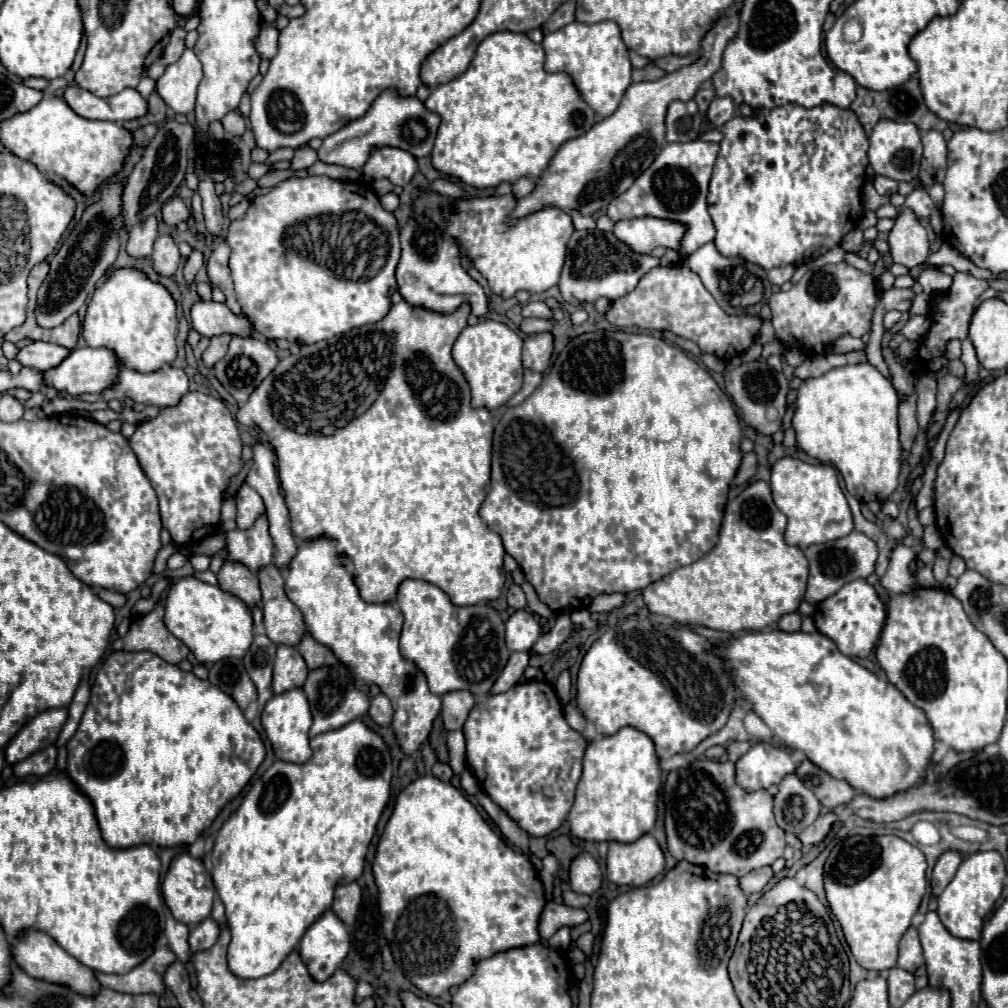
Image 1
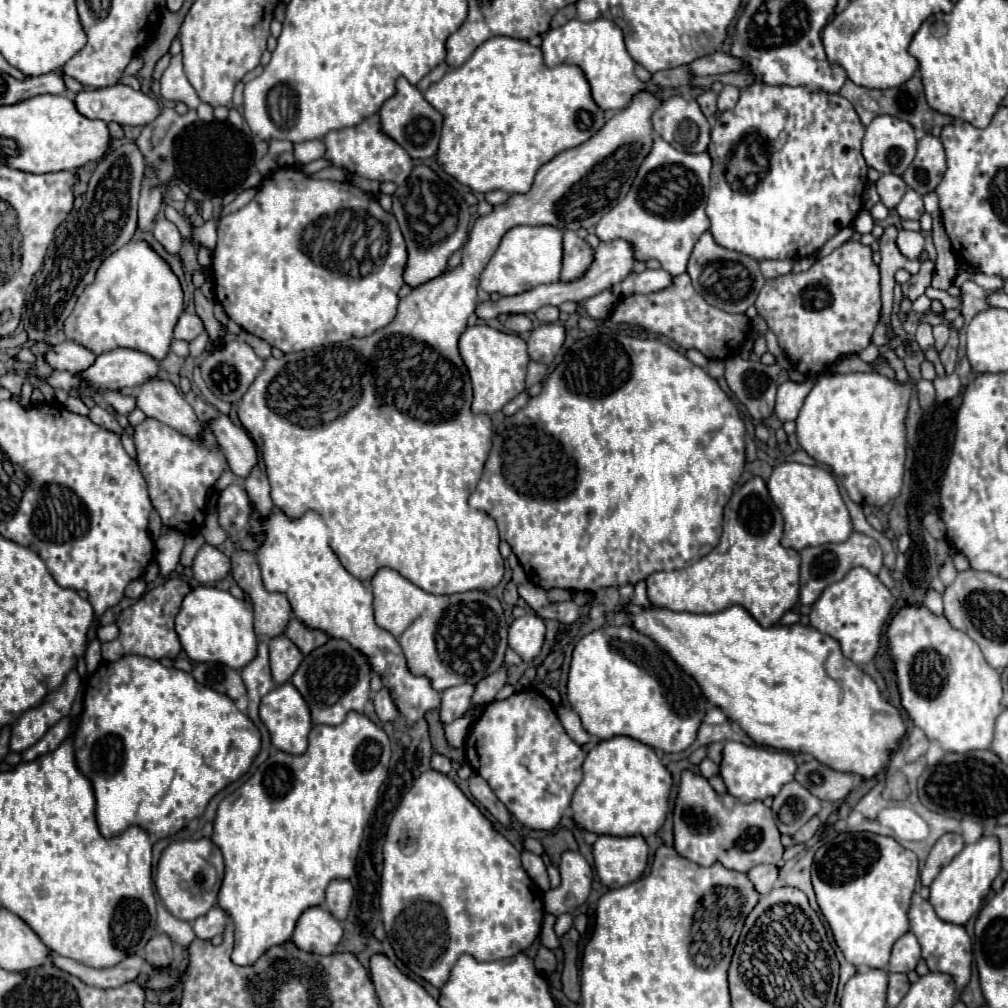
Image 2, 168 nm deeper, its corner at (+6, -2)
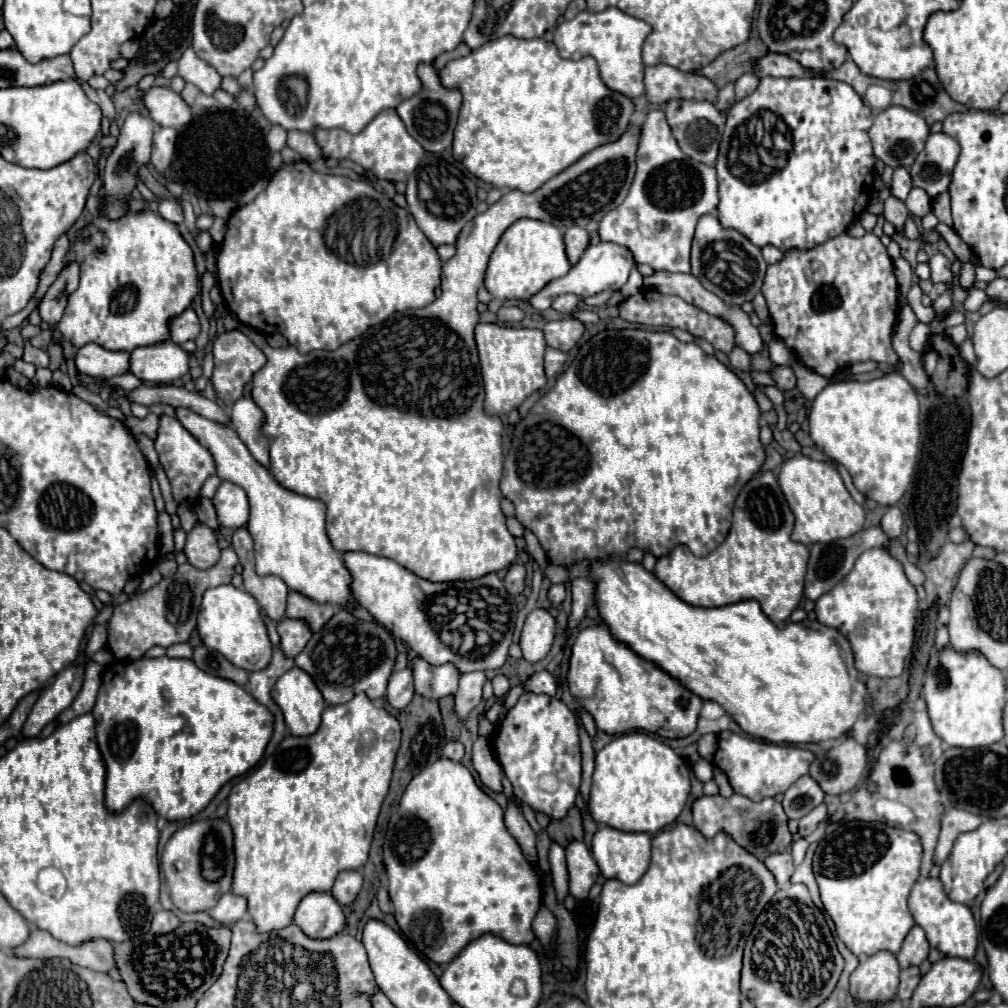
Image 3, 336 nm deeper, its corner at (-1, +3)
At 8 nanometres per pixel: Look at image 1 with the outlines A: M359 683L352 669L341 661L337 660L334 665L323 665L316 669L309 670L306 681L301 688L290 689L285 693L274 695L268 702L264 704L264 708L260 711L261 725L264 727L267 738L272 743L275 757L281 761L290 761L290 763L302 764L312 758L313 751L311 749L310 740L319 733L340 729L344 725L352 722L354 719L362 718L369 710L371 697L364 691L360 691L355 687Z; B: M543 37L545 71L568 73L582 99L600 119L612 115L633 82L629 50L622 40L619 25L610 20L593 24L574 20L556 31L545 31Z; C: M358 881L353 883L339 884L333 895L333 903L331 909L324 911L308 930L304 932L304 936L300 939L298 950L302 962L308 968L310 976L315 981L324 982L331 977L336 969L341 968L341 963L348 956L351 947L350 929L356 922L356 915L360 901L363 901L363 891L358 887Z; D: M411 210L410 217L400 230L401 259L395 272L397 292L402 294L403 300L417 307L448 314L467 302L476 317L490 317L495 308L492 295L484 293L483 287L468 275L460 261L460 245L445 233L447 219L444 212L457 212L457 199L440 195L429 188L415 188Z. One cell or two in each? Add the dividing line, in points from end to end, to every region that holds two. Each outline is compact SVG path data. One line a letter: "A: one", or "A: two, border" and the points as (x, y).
A: two, border (301, 687), (311, 712), (312, 722), (308, 732), (311, 737)
B: one
C: two, border (331, 907), (333, 912), (348, 928)
D: one

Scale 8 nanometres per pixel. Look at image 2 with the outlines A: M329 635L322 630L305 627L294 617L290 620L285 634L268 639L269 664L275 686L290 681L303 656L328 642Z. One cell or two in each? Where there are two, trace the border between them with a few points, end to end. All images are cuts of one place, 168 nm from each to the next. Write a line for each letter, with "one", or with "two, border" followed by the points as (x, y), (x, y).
A: two, border (285, 634), (294, 645), (303, 655)

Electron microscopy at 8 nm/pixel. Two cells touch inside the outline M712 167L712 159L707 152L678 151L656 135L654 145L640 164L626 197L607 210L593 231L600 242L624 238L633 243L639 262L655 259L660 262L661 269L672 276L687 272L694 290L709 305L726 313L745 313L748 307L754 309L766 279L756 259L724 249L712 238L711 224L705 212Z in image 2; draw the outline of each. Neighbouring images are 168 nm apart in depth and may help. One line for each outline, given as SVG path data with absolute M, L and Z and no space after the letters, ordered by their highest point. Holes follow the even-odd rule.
M656 135L654 145L640 164L626 197L607 210L593 231L600 242L624 238L633 243L639 262L655 259L660 262L661 269L672 276L687 272L694 245L711 227L705 209L712 167L712 159L707 152L678 151Z
M710 230L700 236L694 245L687 264L687 273L692 280L694 290L704 298L706 303L732 314L745 313L748 307L754 309L758 295L766 284L756 259L720 247L712 238Z

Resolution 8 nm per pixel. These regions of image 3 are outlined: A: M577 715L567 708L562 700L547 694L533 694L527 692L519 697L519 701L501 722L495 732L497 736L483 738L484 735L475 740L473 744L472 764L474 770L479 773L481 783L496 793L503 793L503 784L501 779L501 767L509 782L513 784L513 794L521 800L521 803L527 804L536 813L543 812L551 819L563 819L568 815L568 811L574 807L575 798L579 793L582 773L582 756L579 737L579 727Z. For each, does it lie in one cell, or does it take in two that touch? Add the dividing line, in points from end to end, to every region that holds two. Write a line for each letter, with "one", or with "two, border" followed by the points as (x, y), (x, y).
A: two, border (492, 738), (491, 747), (500, 767)

